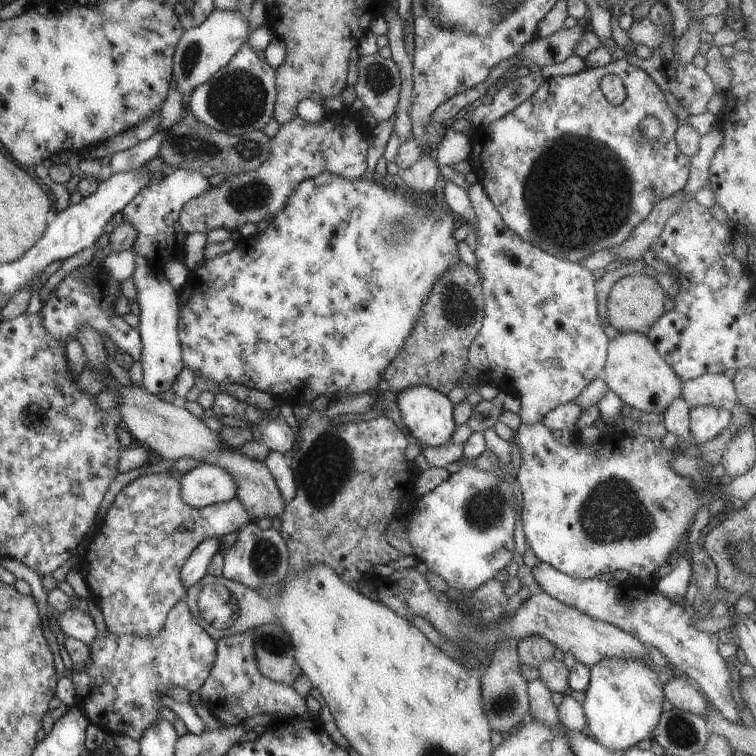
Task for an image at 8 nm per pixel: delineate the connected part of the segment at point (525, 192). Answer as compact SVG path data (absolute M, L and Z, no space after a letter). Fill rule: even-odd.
M624 57L621 60L611 60L603 67L584 67L583 70L576 74L545 79L541 86L525 102L521 102L511 112L507 112L505 116L497 118L489 126L477 126L474 128L472 136L469 138L470 152L468 161L471 164L472 172L475 172L479 180L478 184L483 188L485 195L493 204L495 211L501 216L504 227L508 227L524 242L530 243L532 246L543 250L543 252L547 252L547 254L551 254L553 257L570 262L578 262L593 252L609 249L611 246L621 244L631 234L631 230L649 215L651 208L659 200L668 198L685 186L690 163L688 158L679 152L677 144L675 144L674 133L677 128L679 128L679 122L674 113L671 112L671 108L667 106L663 91L660 91L655 82L641 68L632 66ZM606 74L617 75L623 81L626 96L625 100L619 106L611 106L605 100L599 88L600 80ZM646 116L656 118L659 120L659 124L661 124L661 136L654 142L644 139L639 132L638 123Z

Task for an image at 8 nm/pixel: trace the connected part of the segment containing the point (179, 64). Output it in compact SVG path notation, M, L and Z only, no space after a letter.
M213 10L198 26L183 30L172 56L172 80L186 99L197 86L207 82L217 70L225 68L247 36L247 19L237 12Z

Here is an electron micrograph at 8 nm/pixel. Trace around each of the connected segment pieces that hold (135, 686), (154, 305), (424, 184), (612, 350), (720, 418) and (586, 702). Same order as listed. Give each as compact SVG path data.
M180 600L171 606L165 623L155 638L147 640L129 634L115 637L105 631L97 633L88 648L87 664L79 672L71 673L75 690L74 704L83 710L89 725L99 727L106 735L127 735L139 741L143 730L159 717L157 710L162 706L159 696L164 695L167 688L179 686L191 694L201 687L213 666L216 645L215 640L197 624L195 618L188 612L188 607Z
M177 169L168 176L161 178L155 184L148 184L141 188L137 195L120 211L118 221L129 222L137 230L133 252L135 252L135 268L131 272L130 280L137 289L136 303L139 306L139 326L136 330L140 335L141 370L143 380L141 387L149 392L168 390L177 375L183 369L181 358L181 344L177 336L177 316L179 316L179 298L169 285L164 272L157 268L164 268L164 263L173 258L172 249L183 246L187 235L182 232L178 217L191 198L201 195L210 188L205 177L199 172L187 172Z
M431 151L423 152L409 168L399 171L403 184L413 190L415 194L434 194L437 176L440 174L435 166Z
M618 332L609 340L602 370L605 372L605 384L623 404L645 414L663 414L675 398L682 398L683 382L656 352L649 337L637 332Z
M697 406L688 409L689 430L696 445L708 442L719 435L731 422L730 410L715 406Z
M605 658L590 668L590 678L587 688L583 692L585 698L581 704L583 716L587 720L587 728L584 733L597 740L607 750L627 750L645 739L650 739L651 730L655 728L662 714L661 703L664 699L664 681L655 674L651 668L647 668L643 662L635 662L631 658Z

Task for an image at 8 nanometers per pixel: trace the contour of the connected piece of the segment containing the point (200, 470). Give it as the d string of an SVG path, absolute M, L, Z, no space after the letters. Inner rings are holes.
M201 463L179 479L181 500L191 508L202 508L212 503L223 503L235 498L233 476L221 466Z

